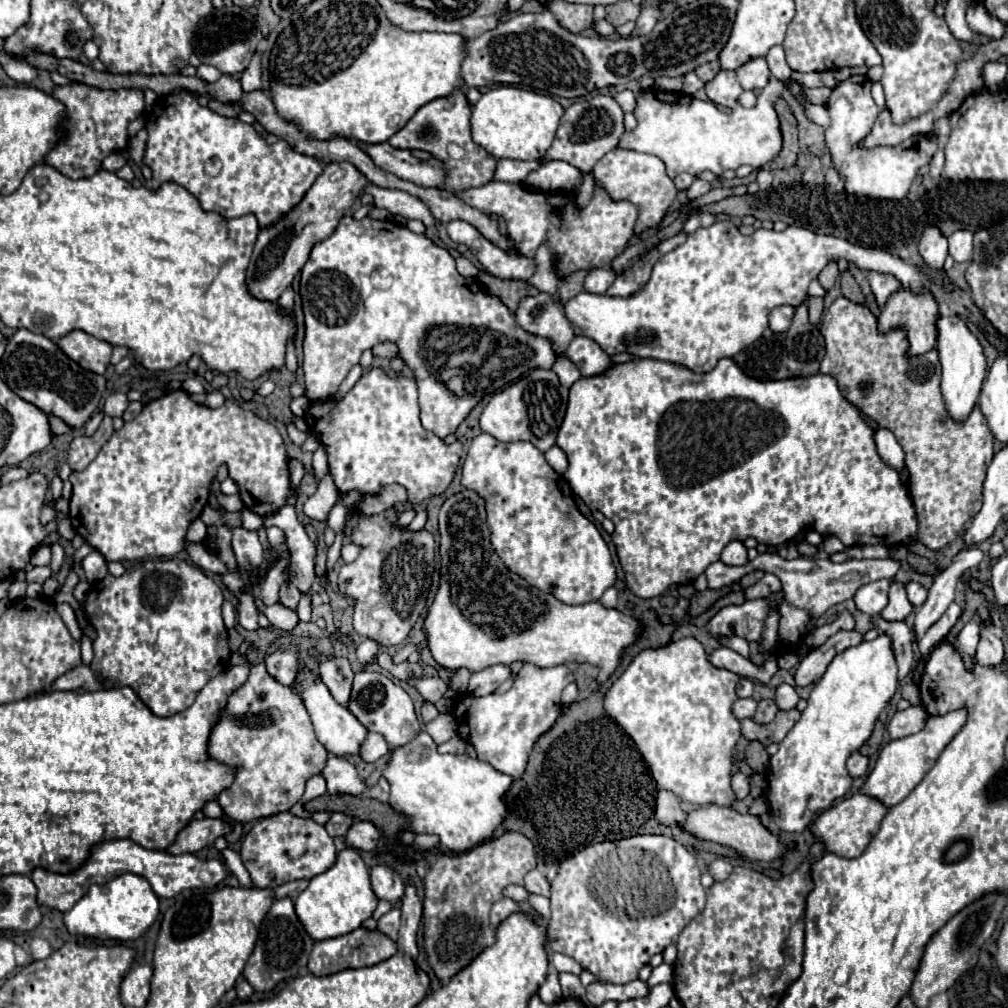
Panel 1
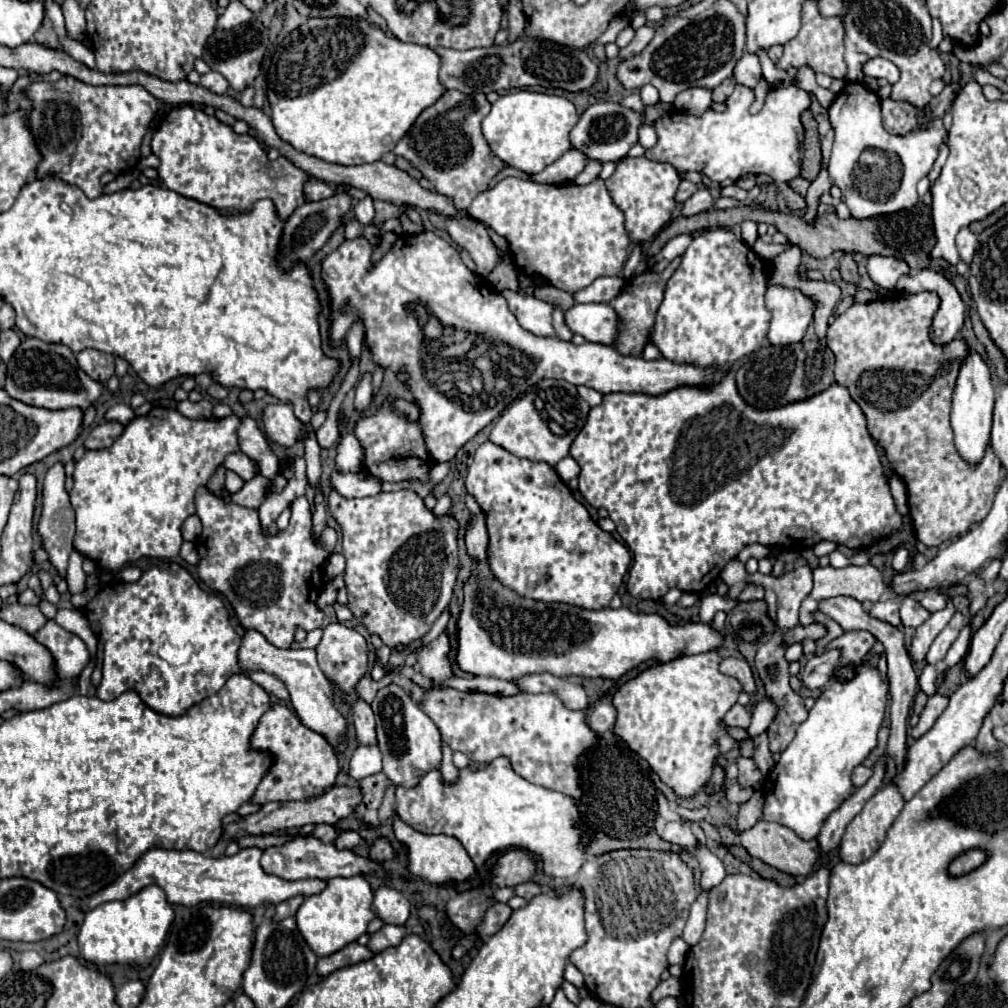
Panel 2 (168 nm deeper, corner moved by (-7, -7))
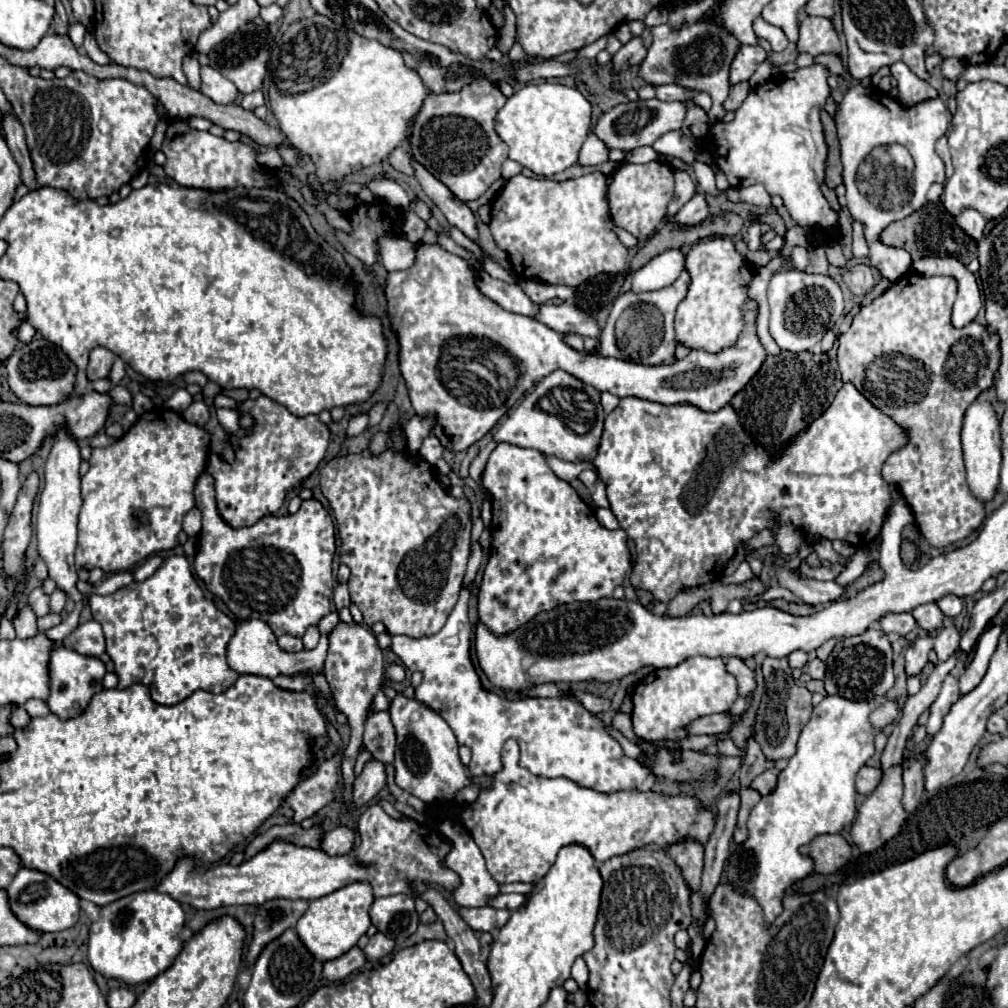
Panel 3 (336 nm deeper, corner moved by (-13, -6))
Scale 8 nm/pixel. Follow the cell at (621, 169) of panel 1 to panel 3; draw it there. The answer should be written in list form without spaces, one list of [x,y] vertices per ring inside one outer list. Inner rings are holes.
[[[624,162],[612,174],[612,184],[608,190],[612,220],[616,226],[628,230],[634,238],[644,242],[662,224],[672,194],[674,194],[672,166],[668,166],[666,162],[650,162],[650,164]]]

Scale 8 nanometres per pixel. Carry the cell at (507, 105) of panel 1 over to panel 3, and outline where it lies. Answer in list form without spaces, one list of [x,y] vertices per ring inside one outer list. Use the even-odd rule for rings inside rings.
[[[528,84],[508,98],[496,116],[496,132],[508,144],[510,158],[534,174],[552,176],[578,162],[578,152],[592,126],[592,106],[576,90],[562,84]]]

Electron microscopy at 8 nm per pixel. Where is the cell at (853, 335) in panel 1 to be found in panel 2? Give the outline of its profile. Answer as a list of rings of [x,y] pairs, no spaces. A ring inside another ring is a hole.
[[[928,291],[908,297],[894,297],[888,301],[872,301],[866,305],[854,303],[846,313],[834,319],[826,337],[828,347],[834,347],[836,383],[848,387],[852,399],[866,415],[870,435],[884,447],[894,473],[898,473],[898,477],[906,483],[916,537],[928,547],[962,537],[974,523],[980,523],[988,515],[1002,471],[1002,465],[998,463],[1000,459],[992,447],[988,447],[986,457],[982,457],[980,463],[970,465],[960,457],[954,445],[950,401],[960,363],[968,353],[968,345],[962,339],[954,339],[948,345],[938,347],[928,339],[928,329],[938,305],[938,295]]]

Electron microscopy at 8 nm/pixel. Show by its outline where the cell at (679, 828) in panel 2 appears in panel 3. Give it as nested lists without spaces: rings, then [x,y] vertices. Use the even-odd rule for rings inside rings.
[[[686,840],[670,846],[666,854],[676,862],[676,866],[680,866],[680,872],[684,874],[688,888],[692,892],[698,892],[702,878],[702,864],[704,864],[704,846],[700,842]]]

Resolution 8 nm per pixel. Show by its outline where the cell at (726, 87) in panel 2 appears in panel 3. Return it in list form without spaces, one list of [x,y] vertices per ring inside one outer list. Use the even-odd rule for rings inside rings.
[[[740,82],[740,84],[732,86],[730,96],[728,96],[728,100],[726,100],[724,108],[726,108],[726,110],[738,110],[738,108],[740,108],[740,104],[744,102],[744,98],[748,96],[748,92],[750,92],[748,82]]]

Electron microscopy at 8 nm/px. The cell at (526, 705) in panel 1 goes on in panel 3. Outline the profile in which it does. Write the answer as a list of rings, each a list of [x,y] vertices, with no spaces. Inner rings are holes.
[[[480,542],[472,544],[472,554],[468,560],[468,568],[464,574],[464,582],[462,582],[462,590],[460,590],[460,598],[454,606],[454,610],[448,616],[448,622],[444,624],[444,628],[434,634],[434,636],[424,636],[424,638],[410,638],[410,636],[392,636],[392,650],[394,654],[402,660],[402,664],[412,670],[412,672],[422,672],[424,680],[422,684],[416,688],[416,700],[422,704],[428,704],[432,710],[436,710],[452,728],[452,732],[456,734],[460,744],[466,744],[472,748],[472,760],[468,764],[468,772],[472,776],[494,776],[496,772],[500,772],[500,750],[504,746],[504,742],[508,738],[514,738],[520,746],[520,766],[528,768],[532,774],[540,774],[542,778],[570,778],[574,780],[578,786],[584,788],[592,788],[598,792],[616,792],[616,790],[626,790],[626,788],[638,788],[650,774],[652,770],[644,764],[640,764],[634,758],[628,758],[622,752],[622,746],[610,738],[604,730],[604,724],[600,718],[592,716],[588,710],[584,710],[584,706],[580,706],[580,702],[574,700],[566,700],[566,698],[522,698],[522,700],[506,700],[494,692],[486,692],[482,688],[480,676],[474,672],[474,664],[470,660],[470,620],[468,620],[468,598],[470,598],[470,590],[468,586],[472,584],[476,570],[482,562],[482,546]]]

